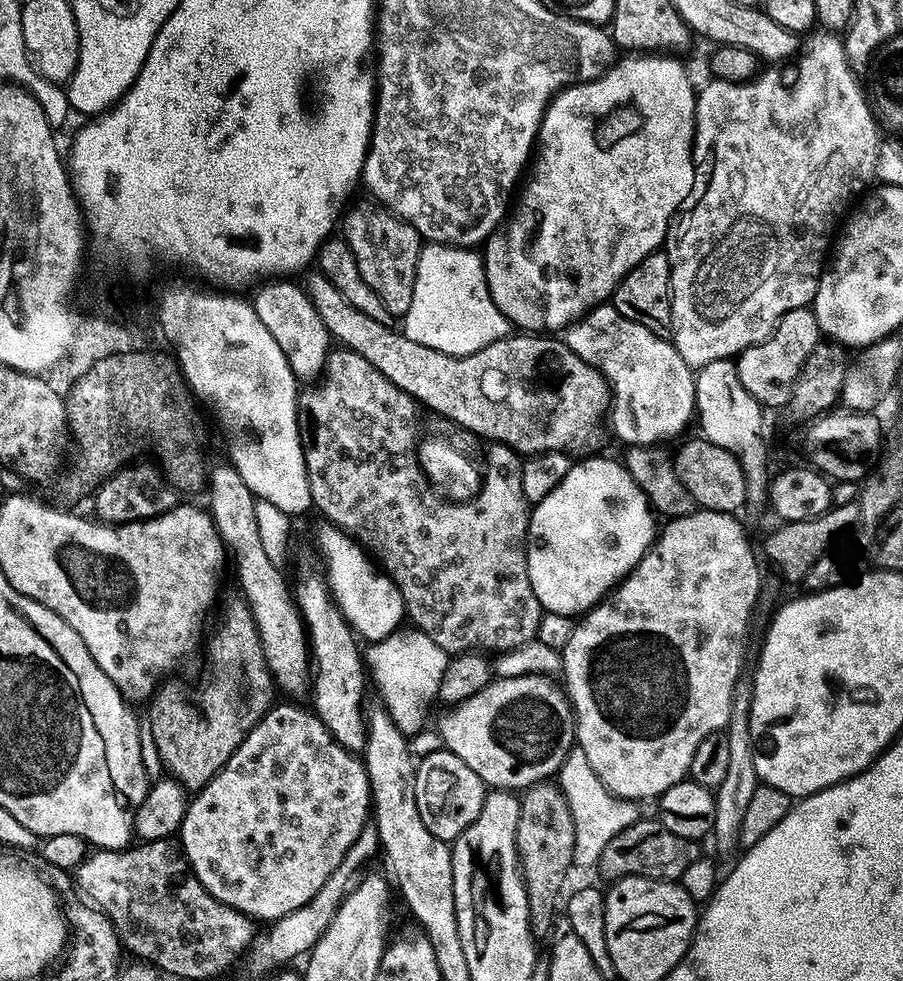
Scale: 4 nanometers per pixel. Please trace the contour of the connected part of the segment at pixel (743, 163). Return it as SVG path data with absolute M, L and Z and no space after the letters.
M813 31L806 40L806 47L795 57L793 68L768 66L755 78L725 79L712 78L705 88L699 89L696 97L697 129L713 128L716 137L712 140L712 152L716 161L712 164L712 177L700 197L695 197L696 205L692 209L681 211L666 237L668 260L672 264L672 326L670 339L672 345L682 354L682 358L694 370L699 370L715 360L731 360L750 346L762 342L778 326L778 322L790 310L807 308L816 299L820 278L826 268L829 255L828 243L837 235L846 213L853 207L852 199L876 180L876 163L882 133L876 129L876 120L872 117L872 108L860 89L857 73L848 61L843 39L835 31Z

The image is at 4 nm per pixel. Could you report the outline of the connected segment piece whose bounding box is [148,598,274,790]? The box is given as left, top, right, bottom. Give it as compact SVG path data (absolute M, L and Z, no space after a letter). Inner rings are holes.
M237 598L225 606L224 621L208 640L208 669L200 685L187 688L182 681L172 679L165 679L150 697L152 705L148 708L148 728L152 731L152 744L161 762L168 767L167 775L185 790L199 790L206 787L214 774L224 768L225 762L243 742L244 733L250 731L274 703L274 685L266 666L260 635L252 611L243 599Z

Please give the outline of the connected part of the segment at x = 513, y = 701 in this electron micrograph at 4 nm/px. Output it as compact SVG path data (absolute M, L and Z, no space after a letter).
M547 675L510 676L493 679L482 691L474 694L473 697L466 698L461 704L451 705L447 710L444 710L446 712L441 714L440 736L444 739L443 747L447 751L453 752L458 758L462 758L462 762L466 762L466 766L470 766L470 770L474 770L474 774L478 774L480 781L489 789L527 790L533 784L555 777L560 771L568 751L576 744L576 718L567 695L562 694L561 689L559 687L556 689L551 682L553 681Z

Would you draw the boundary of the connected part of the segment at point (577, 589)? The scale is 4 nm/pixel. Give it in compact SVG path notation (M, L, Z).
M592 454L581 459L584 460L581 464L580 461L573 463L566 478L562 478L562 482L558 482L558 486L554 486L554 490L550 490L550 494L546 494L546 498L535 501L534 507L531 509L532 517L528 523L528 573L530 574L530 586L534 586L534 594L538 594L538 602L545 613L553 612L556 616L573 615L572 617L575 617L577 614L587 612L589 608L600 603L631 572L632 567L648 553L649 548L652 547L652 541L658 535L657 513L654 511L647 493L640 487L639 481L632 476L632 473L621 461L619 464L616 460L607 460L606 457L600 455L604 454Z

